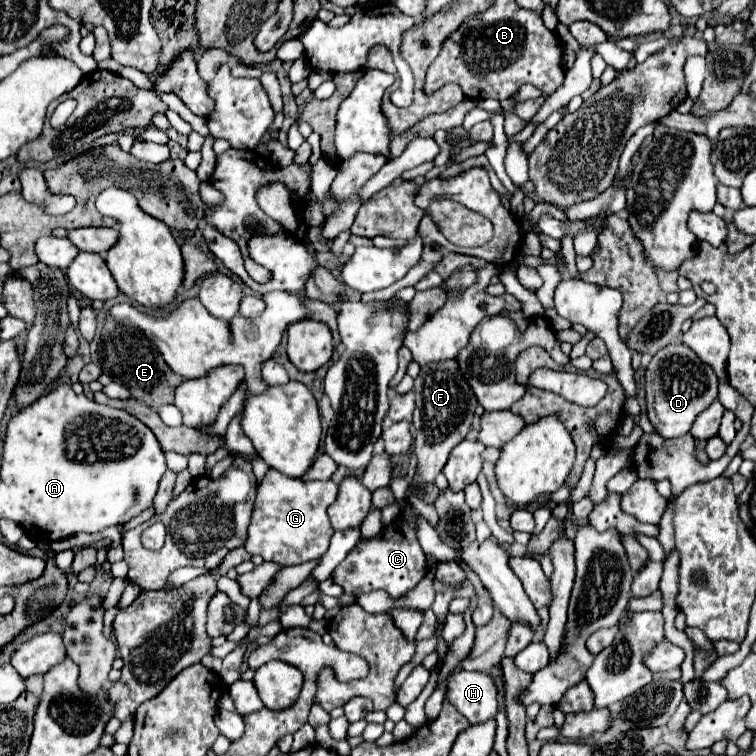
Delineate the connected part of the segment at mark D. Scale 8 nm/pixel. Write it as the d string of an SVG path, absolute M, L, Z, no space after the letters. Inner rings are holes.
M668 344L652 358L646 368L646 402L648 418L664 438L688 434L694 418L706 410L718 396L718 380L708 364L704 364L688 346Z

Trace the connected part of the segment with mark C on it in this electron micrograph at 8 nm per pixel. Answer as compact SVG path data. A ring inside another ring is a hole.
M396 524L386 526L380 536L372 540L362 540L346 558L340 566L336 566L334 572L334 582L342 586L346 594L360 596L372 590L386 590L392 598L398 598L412 590L422 578L426 576L426 556L424 550L420 548L416 534L414 534L414 524L400 524L396 530Z

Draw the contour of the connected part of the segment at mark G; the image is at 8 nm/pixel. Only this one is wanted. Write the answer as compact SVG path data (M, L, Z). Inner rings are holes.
M270 470L258 484L258 496L248 526L248 538L244 548L250 554L258 554L264 560L274 560L284 566L302 564L320 558L330 544L334 528L326 516L326 508L336 500L338 484L326 482L302 482Z

